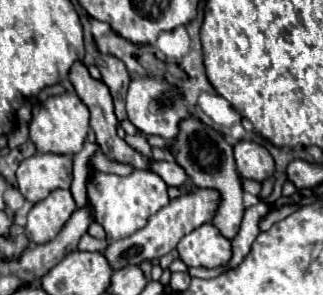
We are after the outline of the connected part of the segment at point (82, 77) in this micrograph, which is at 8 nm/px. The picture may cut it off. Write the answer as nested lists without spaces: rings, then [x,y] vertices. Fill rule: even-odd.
[[[74,62],[72,68],[70,68],[70,74],[68,74],[76,94],[80,96],[80,100],[88,106],[90,110],[90,128],[94,130],[96,134],[96,144],[100,148],[100,152],[104,152],[104,156],[108,156],[110,160],[114,162],[122,162],[122,164],[130,164],[134,166],[136,170],[144,170],[144,166],[148,166],[148,160],[138,154],[134,148],[130,148],[122,138],[118,138],[116,134],[116,126],[118,126],[118,118],[114,114],[114,106],[112,106],[112,96],[110,96],[110,90],[106,88],[106,84],[102,84],[102,80],[94,80],[88,72],[88,68],[84,66],[84,62]]]

